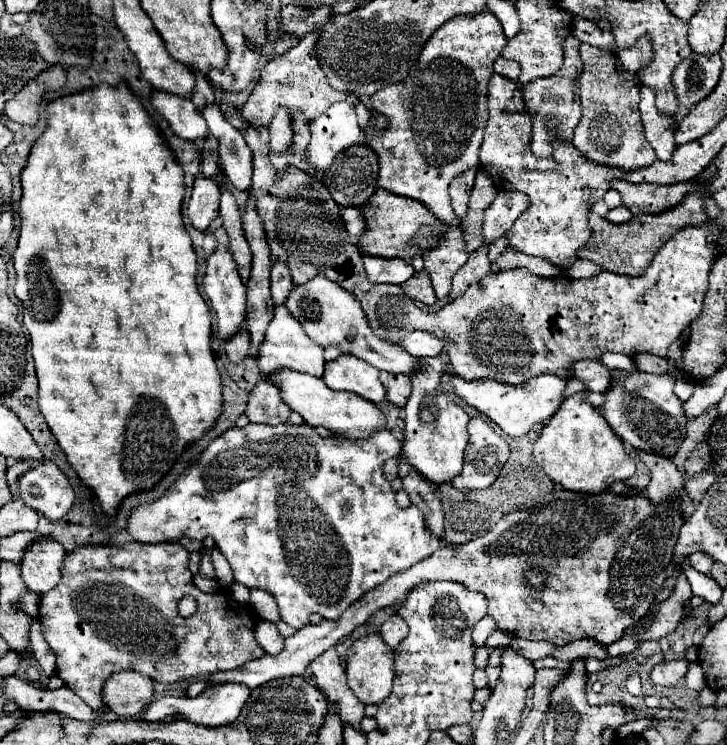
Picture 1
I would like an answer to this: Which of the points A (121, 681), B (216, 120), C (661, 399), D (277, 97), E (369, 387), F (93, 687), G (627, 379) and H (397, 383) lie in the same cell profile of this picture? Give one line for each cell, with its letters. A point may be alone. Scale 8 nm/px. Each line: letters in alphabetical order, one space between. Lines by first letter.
A
B
C G
D
E
F
H

